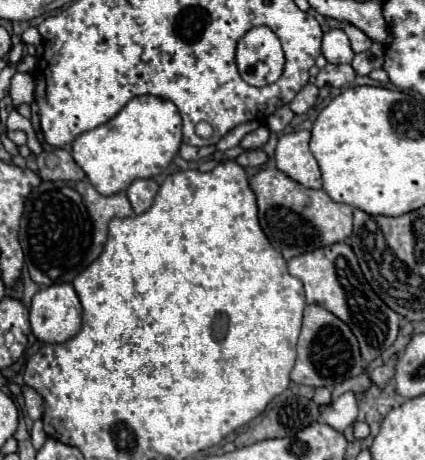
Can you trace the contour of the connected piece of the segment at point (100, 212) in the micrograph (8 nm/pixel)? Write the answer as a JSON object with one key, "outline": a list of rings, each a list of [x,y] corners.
{"outline":[[[88,180],[42,182],[26,200],[20,224],[20,246],[24,250],[30,278],[40,286],[72,282],[102,252],[108,238],[108,222],[116,216],[130,216],[132,206],[126,194],[102,196]]]}

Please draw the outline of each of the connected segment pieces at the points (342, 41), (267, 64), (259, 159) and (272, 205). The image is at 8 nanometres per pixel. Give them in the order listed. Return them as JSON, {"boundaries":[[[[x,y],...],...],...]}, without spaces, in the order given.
{"boundaries":[[[[330,30],[324,34],[322,54],[330,64],[350,64],[354,58],[348,36],[342,30]]],[[[268,26],[248,30],[238,42],[238,72],[250,86],[268,86],[282,76],[284,50],[278,36]]],[[[244,150],[238,158],[236,158],[236,164],[240,166],[262,166],[264,162],[268,160],[268,156],[264,154],[264,150]]],[[[278,168],[260,170],[250,186],[258,198],[258,218],[270,244],[286,258],[294,258],[316,248],[344,242],[352,234],[352,206],[334,202],[324,190],[306,188],[288,178]]]]}

